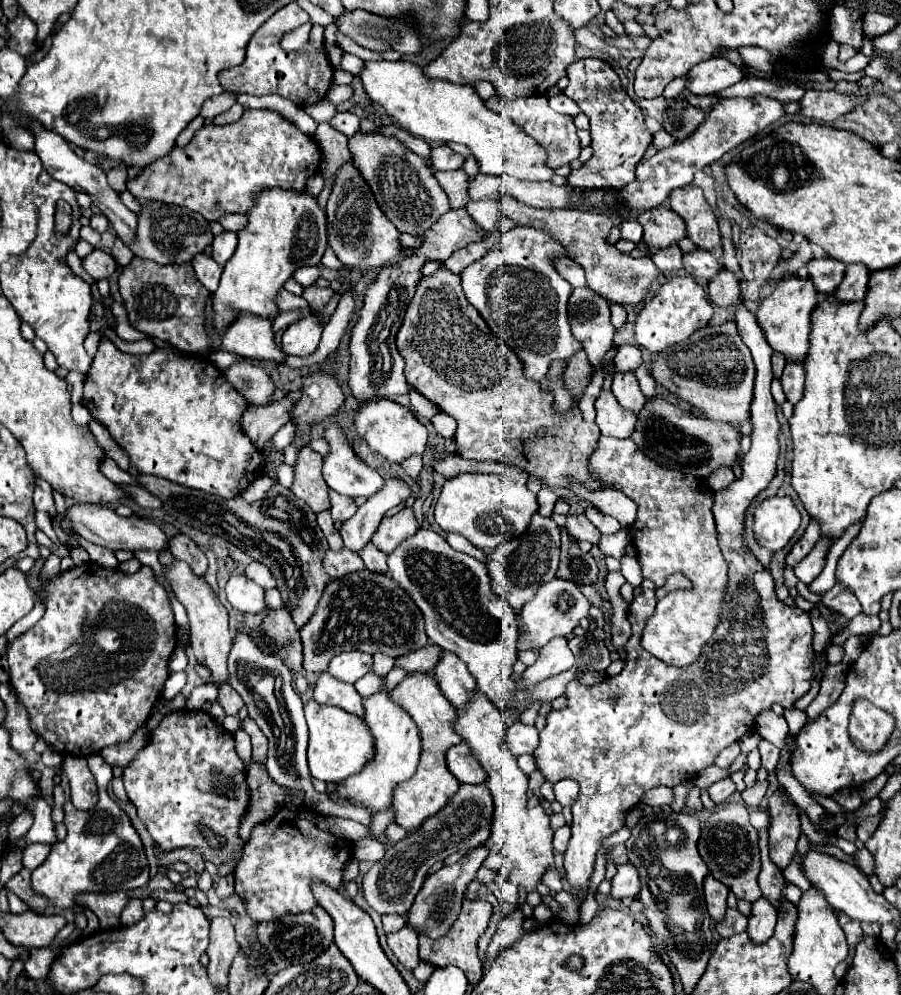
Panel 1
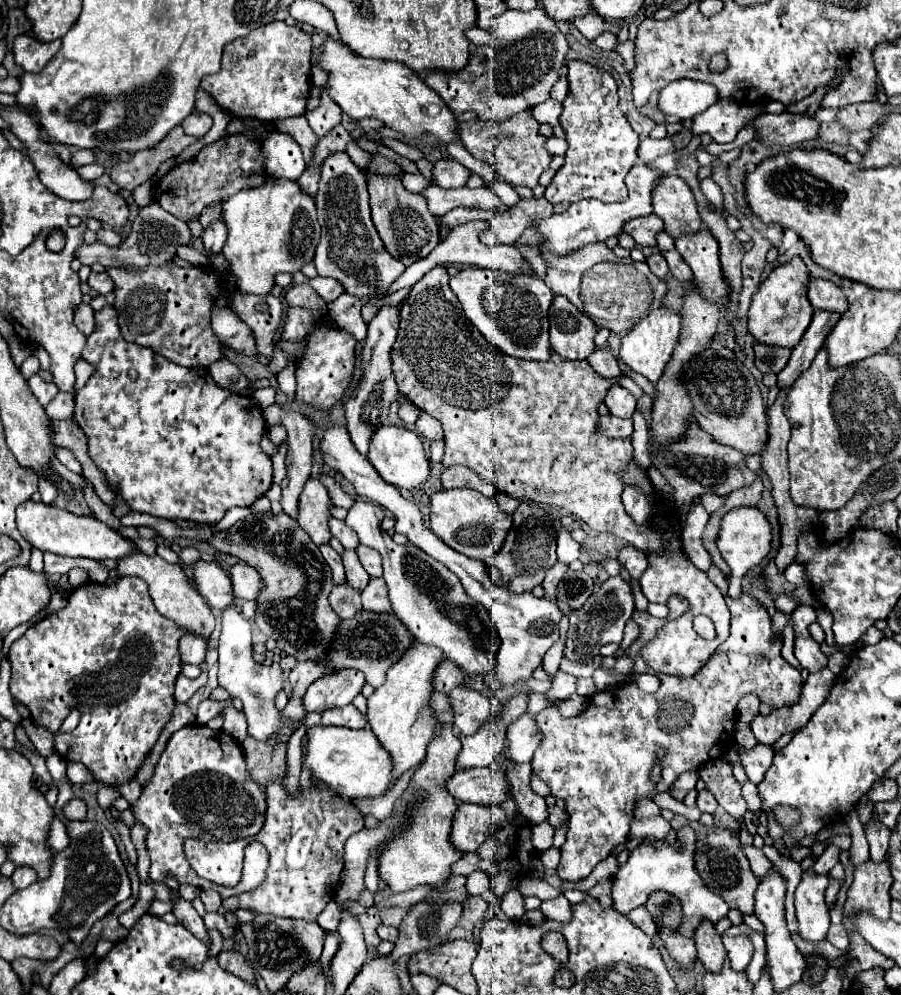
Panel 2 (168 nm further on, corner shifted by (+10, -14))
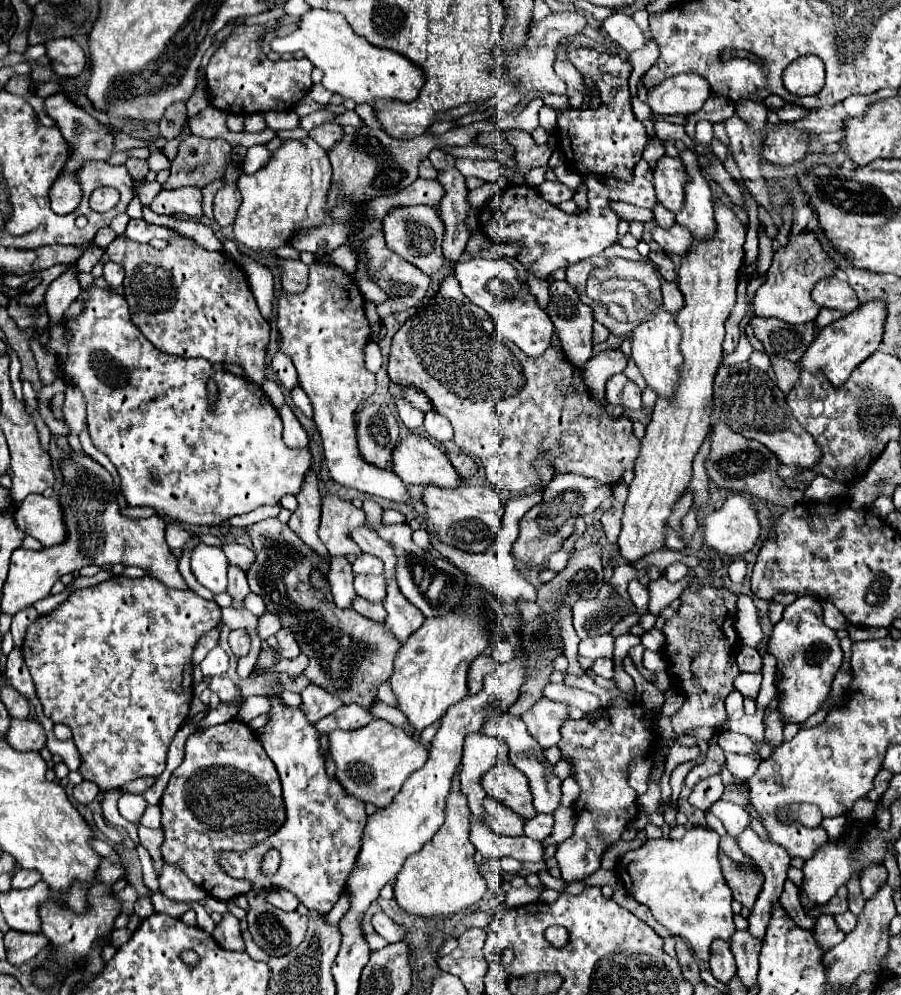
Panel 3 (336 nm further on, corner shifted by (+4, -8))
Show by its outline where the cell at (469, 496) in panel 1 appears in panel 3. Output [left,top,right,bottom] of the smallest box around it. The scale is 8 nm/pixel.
[423,484,503,552]

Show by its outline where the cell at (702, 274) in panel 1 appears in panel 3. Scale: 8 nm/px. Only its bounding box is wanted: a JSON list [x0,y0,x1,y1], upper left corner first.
[653,226,693,256]

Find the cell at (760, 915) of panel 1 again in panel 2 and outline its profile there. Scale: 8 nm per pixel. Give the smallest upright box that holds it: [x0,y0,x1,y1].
[723,936,753,972]

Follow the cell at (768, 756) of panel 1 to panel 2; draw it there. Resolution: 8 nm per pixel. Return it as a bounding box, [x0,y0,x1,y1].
[735,744,775,784]

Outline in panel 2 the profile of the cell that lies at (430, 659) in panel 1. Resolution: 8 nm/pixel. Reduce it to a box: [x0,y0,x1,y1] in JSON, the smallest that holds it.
[435,660,465,694]

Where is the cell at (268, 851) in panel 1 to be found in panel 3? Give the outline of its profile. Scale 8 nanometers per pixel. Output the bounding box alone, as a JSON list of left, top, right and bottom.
[217,692,367,914]

